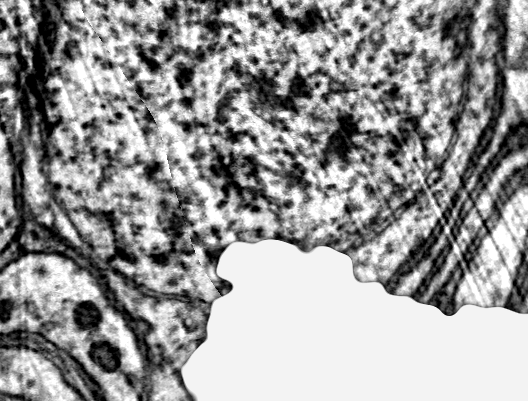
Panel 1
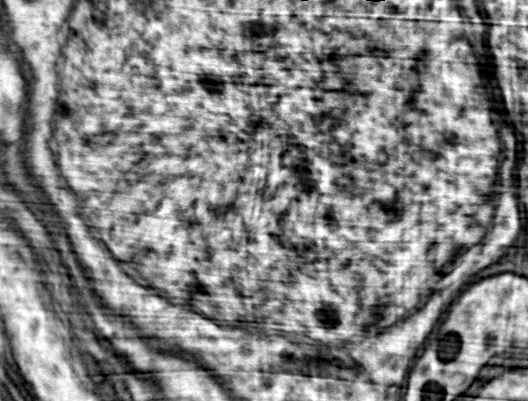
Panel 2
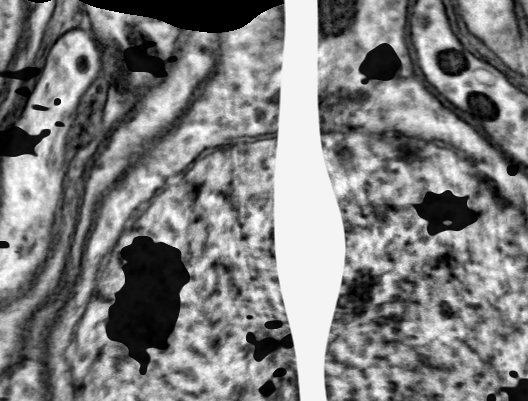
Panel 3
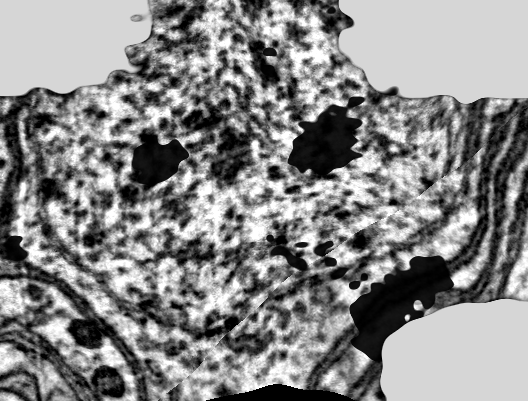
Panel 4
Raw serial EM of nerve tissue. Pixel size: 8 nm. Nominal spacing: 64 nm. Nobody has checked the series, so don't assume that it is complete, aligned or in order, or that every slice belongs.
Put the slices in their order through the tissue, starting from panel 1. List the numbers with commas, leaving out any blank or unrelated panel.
1, 2, 3, 4

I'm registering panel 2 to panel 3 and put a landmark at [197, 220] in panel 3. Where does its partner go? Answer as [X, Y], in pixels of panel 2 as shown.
[198, 260]

